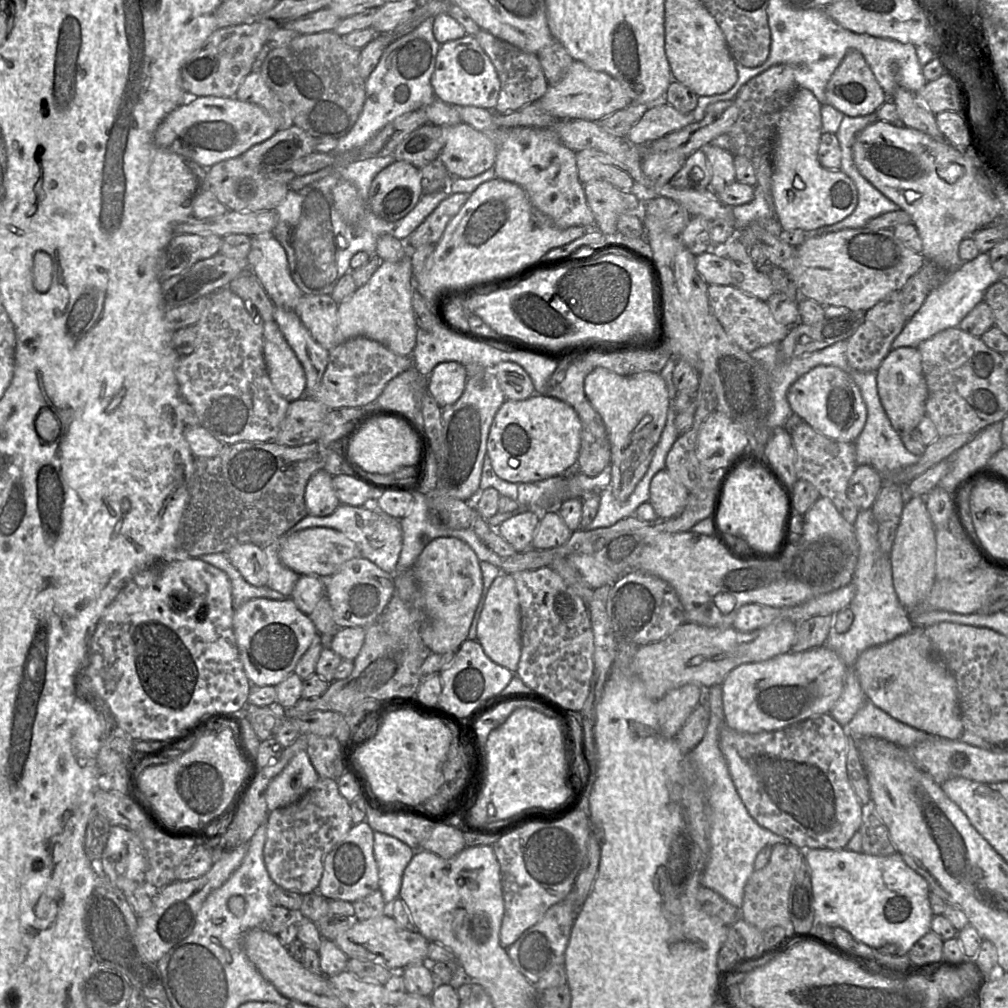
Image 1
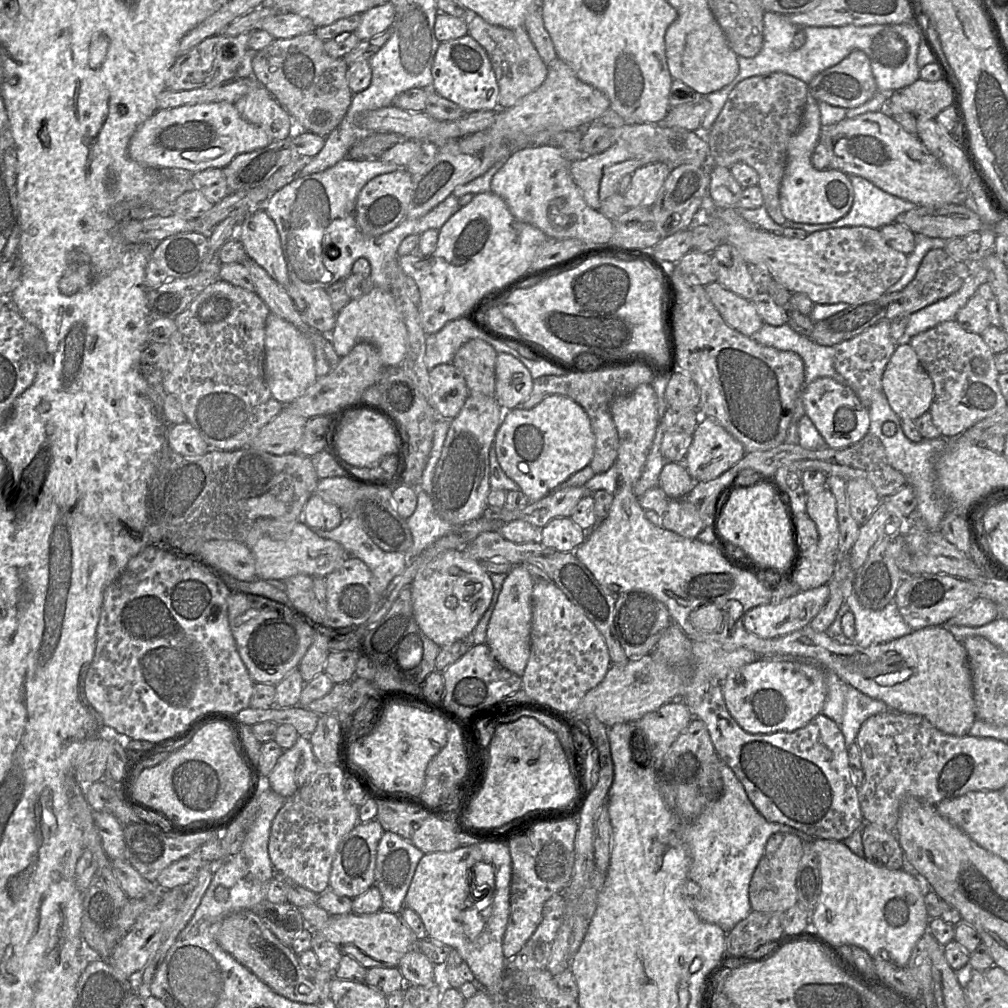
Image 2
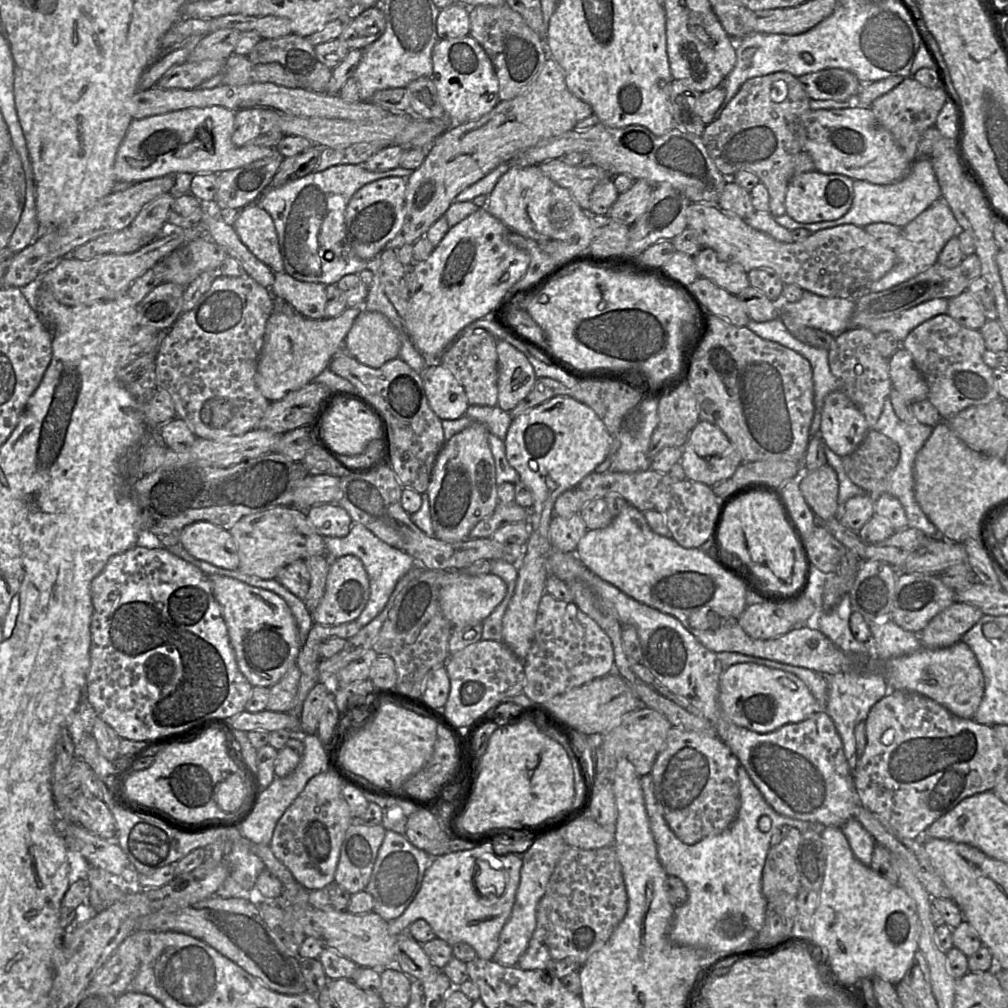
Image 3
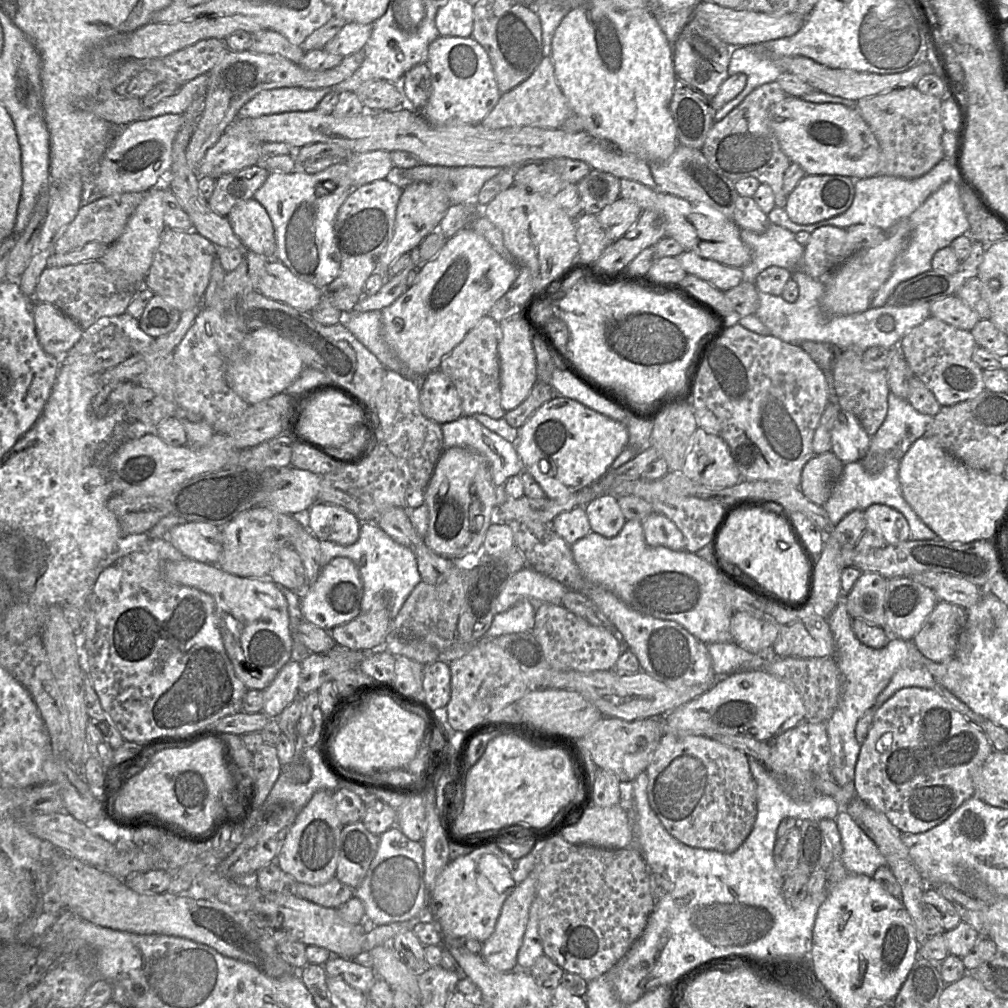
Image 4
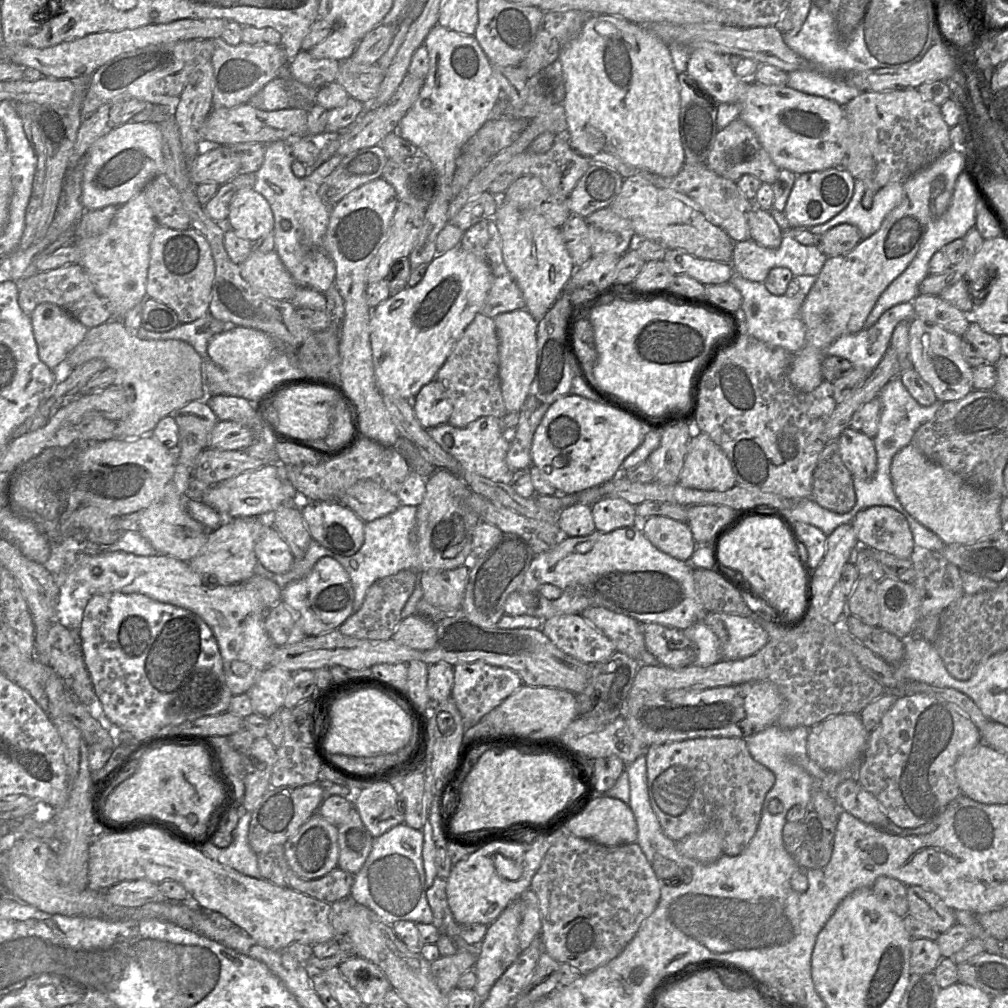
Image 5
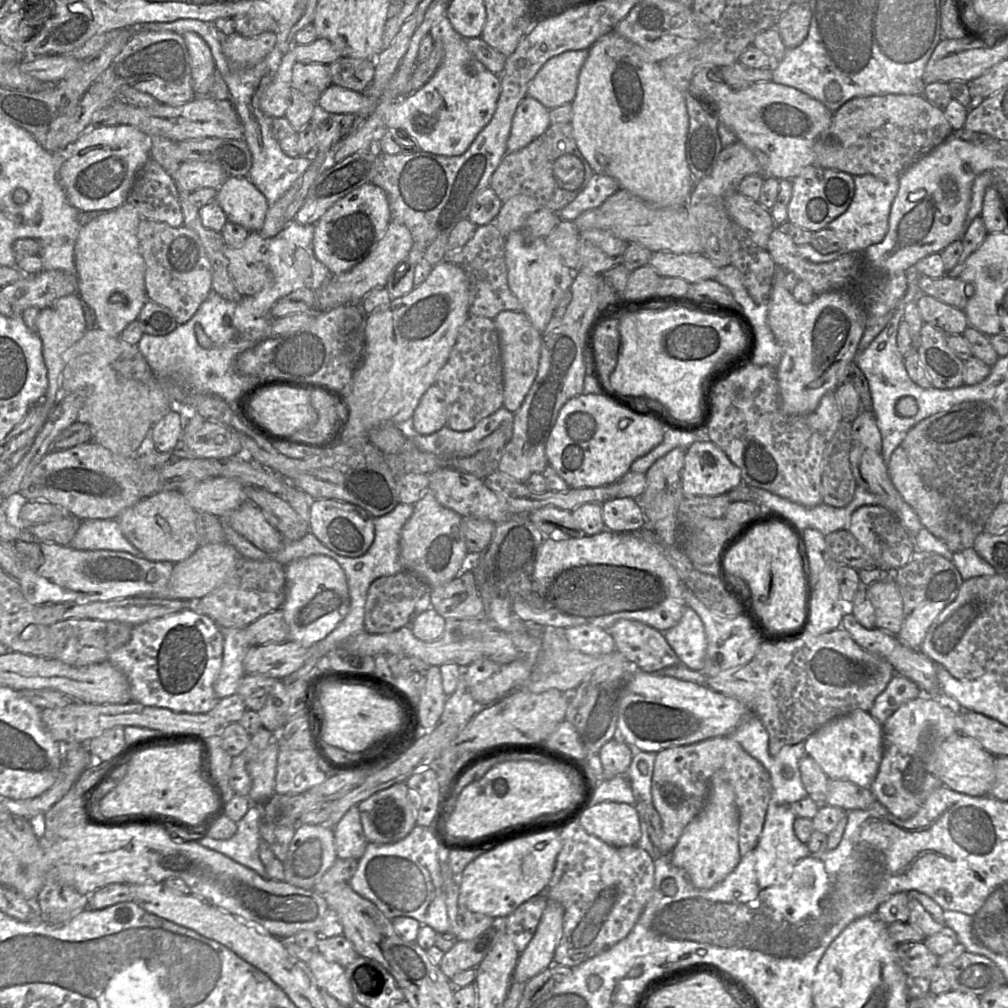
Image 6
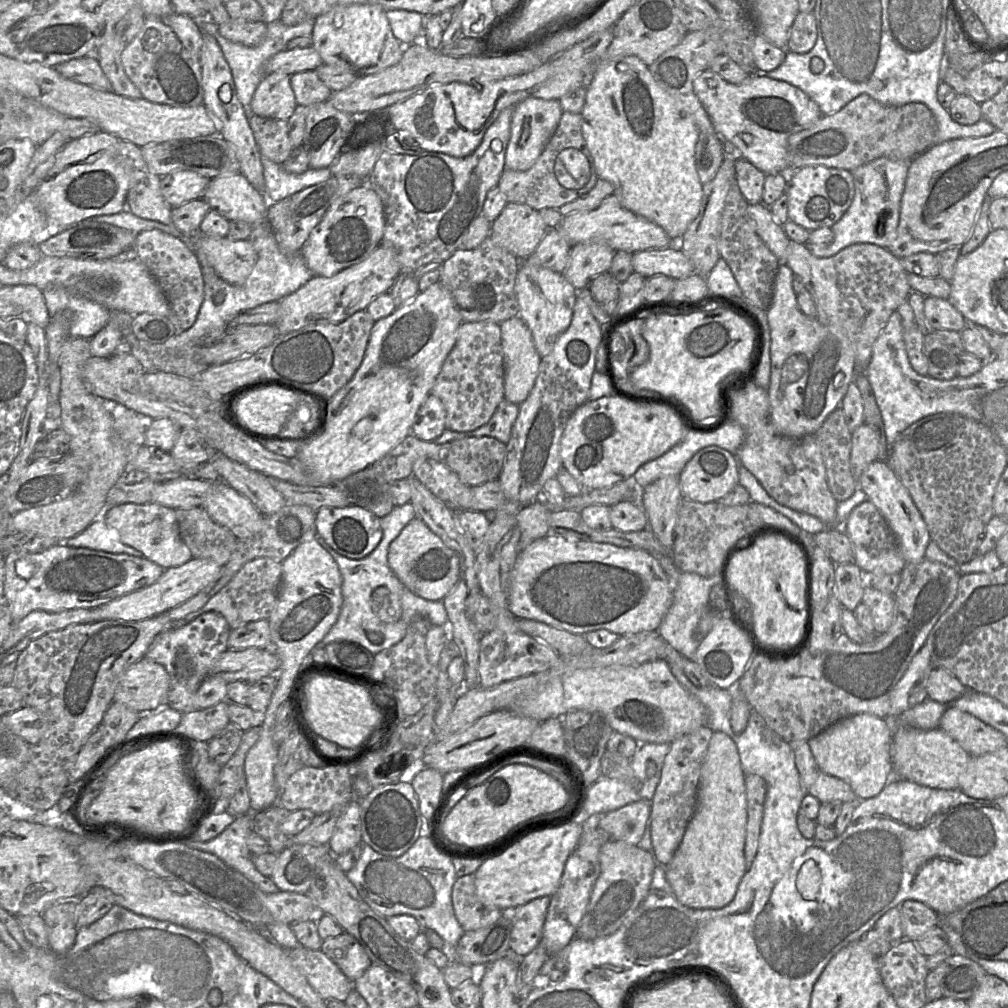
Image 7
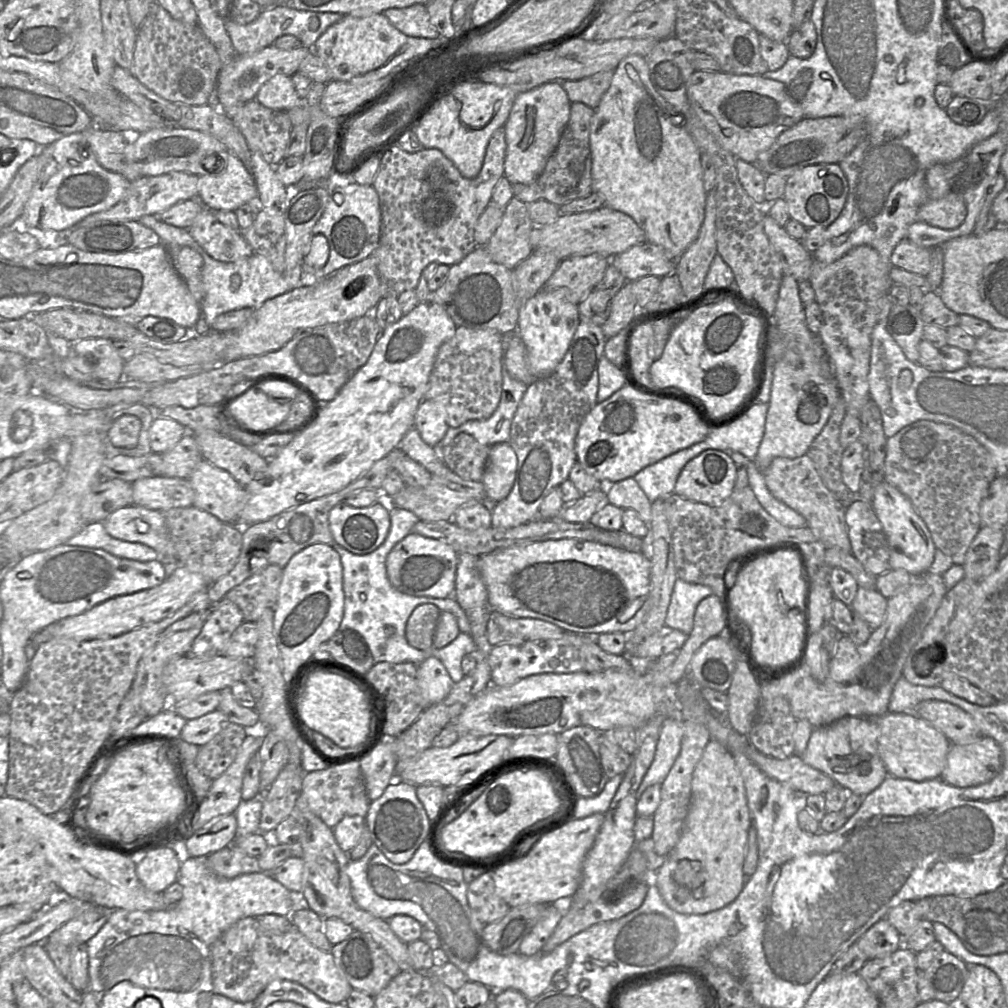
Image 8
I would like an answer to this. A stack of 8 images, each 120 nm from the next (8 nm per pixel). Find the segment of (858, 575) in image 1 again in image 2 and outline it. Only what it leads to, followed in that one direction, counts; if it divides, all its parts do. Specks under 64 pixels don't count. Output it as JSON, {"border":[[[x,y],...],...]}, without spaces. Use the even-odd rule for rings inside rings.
{"border":[[[852,589],[845,603],[855,618],[855,636],[851,642],[863,648],[890,642],[913,631],[904,621],[894,600],[883,609],[868,609],[861,605]]]}

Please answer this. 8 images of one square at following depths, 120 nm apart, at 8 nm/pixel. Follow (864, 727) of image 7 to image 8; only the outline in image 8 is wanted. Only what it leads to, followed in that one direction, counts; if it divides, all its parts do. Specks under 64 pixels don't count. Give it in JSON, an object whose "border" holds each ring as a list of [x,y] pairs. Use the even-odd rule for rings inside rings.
{"border":[[[846,716],[829,725],[814,728],[801,759],[850,793],[866,796],[888,776],[878,752],[879,736],[880,726],[876,718]]]}

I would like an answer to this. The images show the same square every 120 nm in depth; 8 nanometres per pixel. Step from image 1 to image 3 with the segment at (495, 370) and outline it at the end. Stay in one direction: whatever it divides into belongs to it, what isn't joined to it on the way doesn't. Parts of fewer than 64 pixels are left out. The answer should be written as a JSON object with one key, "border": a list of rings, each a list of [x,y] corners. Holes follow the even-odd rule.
{"border":[[[504,340],[497,342],[498,404],[510,412],[530,393],[537,379],[527,357]]]}

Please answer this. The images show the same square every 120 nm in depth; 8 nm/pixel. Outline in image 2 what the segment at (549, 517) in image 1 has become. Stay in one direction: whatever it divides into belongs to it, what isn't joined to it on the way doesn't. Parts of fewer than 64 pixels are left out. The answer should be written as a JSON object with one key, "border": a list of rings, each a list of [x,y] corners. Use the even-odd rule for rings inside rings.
{"border":[[[556,517],[539,530],[539,542],[561,552],[574,552],[586,539],[586,532],[570,517]]]}

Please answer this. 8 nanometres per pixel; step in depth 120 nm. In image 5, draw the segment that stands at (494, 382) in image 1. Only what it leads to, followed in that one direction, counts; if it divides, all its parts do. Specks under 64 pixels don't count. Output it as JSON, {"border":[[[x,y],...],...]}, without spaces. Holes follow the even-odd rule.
{"border":[[[436,469],[427,478],[425,496],[417,506],[416,514],[416,535],[422,572],[429,569],[455,569],[463,566],[467,557],[470,562],[477,558],[472,554],[472,534],[481,519],[466,505],[470,493],[470,488],[460,477],[445,469]]]}

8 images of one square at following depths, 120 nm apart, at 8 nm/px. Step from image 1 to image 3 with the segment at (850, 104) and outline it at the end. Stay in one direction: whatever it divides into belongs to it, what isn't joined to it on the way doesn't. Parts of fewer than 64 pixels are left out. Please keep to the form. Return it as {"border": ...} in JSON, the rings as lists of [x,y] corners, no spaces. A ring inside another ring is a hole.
{"border":[[[841,68],[824,69],[798,77],[810,99],[845,102],[856,95],[861,82],[851,72]]]}

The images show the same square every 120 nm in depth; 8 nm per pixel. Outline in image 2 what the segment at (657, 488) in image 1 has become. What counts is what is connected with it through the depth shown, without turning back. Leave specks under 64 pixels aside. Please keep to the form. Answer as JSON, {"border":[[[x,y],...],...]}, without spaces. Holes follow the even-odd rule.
{"border":[[[666,462],[658,479],[658,486],[672,499],[684,498],[694,483],[682,462]]]}

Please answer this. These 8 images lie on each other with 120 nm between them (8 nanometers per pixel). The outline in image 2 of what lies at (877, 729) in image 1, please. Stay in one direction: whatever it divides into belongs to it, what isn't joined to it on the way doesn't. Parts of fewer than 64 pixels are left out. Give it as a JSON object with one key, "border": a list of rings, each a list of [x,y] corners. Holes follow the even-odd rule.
{"border":[[[852,686],[845,694],[845,709],[840,729],[846,748],[856,741],[861,725],[871,716],[888,712],[890,708],[882,701],[871,698]]]}

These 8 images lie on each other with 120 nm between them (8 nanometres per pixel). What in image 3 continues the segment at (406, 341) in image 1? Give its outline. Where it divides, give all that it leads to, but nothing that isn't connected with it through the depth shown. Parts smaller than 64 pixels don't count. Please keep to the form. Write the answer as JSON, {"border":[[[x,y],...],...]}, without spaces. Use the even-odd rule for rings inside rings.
{"border":[[[362,311],[349,330],[342,350],[362,365],[378,369],[398,358],[400,347],[398,333],[384,315]]]}

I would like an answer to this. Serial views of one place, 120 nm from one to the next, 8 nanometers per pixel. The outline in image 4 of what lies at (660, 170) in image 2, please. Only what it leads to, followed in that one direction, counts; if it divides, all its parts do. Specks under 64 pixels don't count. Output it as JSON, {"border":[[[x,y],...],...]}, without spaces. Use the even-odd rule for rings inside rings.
{"border":[[[619,197],[603,208],[597,219],[610,241],[615,242],[634,226],[641,213],[642,209],[636,203]]]}

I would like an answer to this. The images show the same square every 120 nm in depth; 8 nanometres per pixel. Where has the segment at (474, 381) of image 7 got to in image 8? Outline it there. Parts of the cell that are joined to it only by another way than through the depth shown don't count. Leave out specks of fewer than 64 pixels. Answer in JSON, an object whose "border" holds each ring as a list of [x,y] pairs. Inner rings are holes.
{"border":[[[457,326],[455,335],[441,345],[430,375],[425,399],[443,403],[449,427],[469,420],[489,418],[496,410],[502,393],[502,365],[506,337],[492,329]]]}

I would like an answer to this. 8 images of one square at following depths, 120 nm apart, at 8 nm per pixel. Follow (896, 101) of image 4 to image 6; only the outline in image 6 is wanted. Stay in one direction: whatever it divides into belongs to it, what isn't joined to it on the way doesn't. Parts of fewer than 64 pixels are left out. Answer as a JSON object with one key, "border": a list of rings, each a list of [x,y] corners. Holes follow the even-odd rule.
{"border":[[[887,94],[880,96],[855,97],[844,103],[837,109],[832,116],[831,124],[816,140],[814,145],[815,164],[822,168],[829,168],[848,173],[852,176],[861,176],[871,174],[878,178],[899,178],[910,166],[916,163],[920,158],[927,155],[935,148],[940,146],[949,137],[955,134],[948,122],[943,110],[934,106],[924,95],[905,95],[905,94]]]}

